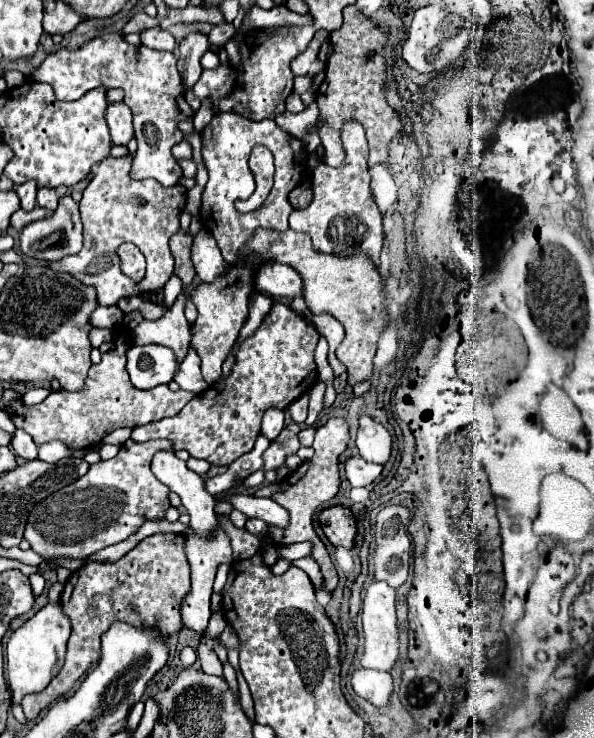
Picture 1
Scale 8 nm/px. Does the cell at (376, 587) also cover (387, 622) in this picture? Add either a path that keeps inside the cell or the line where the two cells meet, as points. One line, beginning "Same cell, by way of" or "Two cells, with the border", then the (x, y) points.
Same cell, by way of (379, 605)

